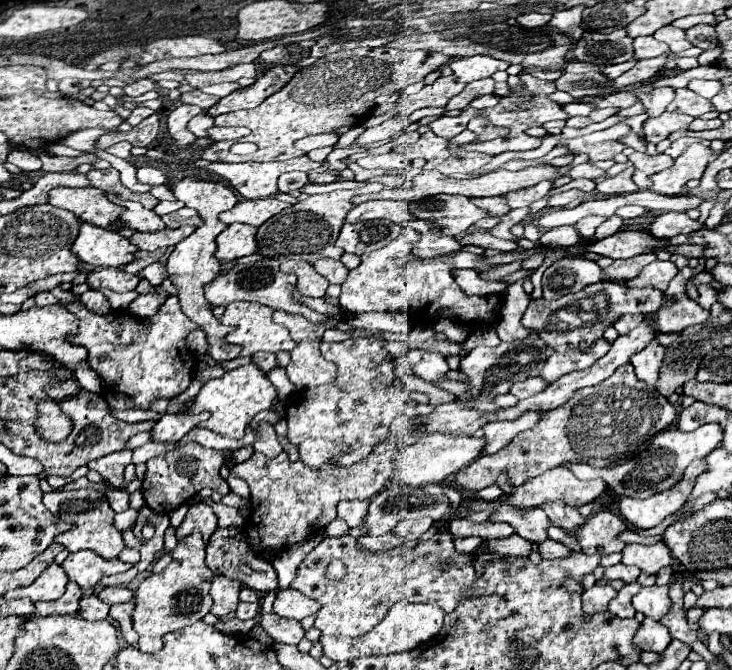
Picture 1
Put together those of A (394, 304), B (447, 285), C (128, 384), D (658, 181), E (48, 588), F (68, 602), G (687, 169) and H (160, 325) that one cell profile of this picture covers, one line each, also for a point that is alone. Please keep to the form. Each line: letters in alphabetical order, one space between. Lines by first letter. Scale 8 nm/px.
A B
C H
D G
E
F

